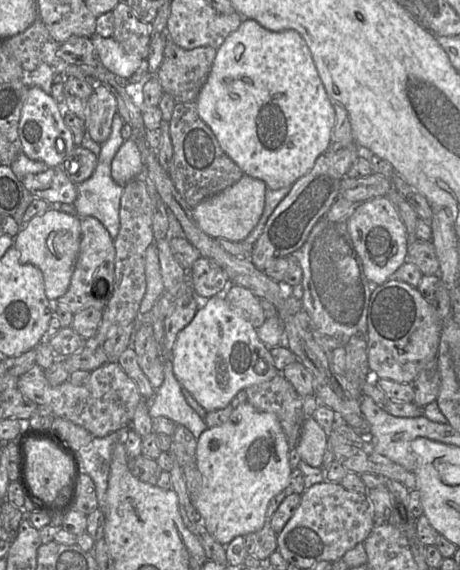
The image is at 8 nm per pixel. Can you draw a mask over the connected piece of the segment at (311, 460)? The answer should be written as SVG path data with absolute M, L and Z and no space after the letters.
M306 418L302 425L298 441L298 453L301 459L312 467L321 467L327 445L326 431L313 418Z

